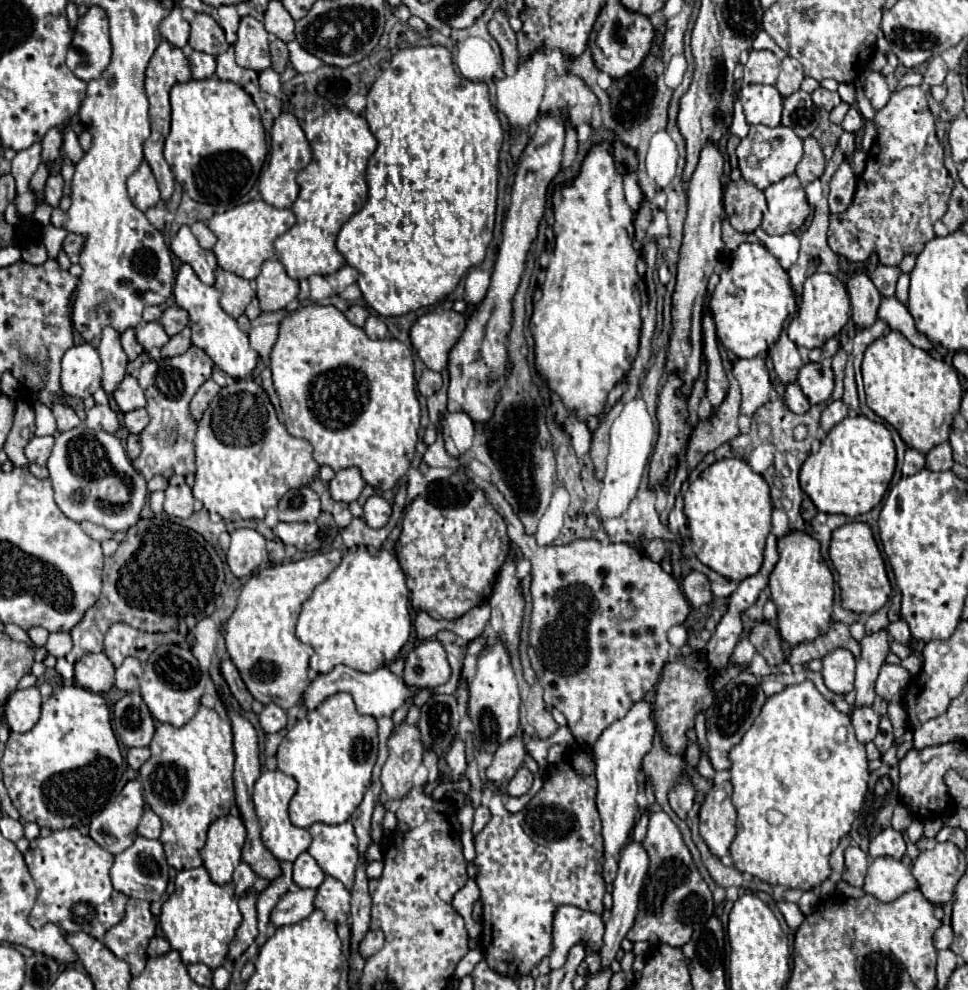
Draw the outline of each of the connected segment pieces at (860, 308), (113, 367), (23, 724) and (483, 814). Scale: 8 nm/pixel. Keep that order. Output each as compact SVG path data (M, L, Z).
M854 275L846 283L852 301L852 319L856 327L870 327L876 321L876 311L880 305L880 293L868 275Z
M110 327L104 329L104 335L98 343L98 353L102 359L102 389L108 397L112 397L112 393L126 375L128 359L120 347L120 337Z
M28 687L14 691L6 703L6 723L14 733L30 731L40 719L40 691Z
M480 805L478 809L476 809L476 813L474 813L474 825L472 825L472 833L476 835L486 823L488 823L488 819L490 819L490 811L484 807L484 805Z

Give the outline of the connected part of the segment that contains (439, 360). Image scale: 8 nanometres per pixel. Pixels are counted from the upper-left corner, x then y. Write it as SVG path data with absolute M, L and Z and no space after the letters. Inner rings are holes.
M436 309L422 315L410 329L418 357L432 371L442 371L448 353L466 329L466 317L454 310Z

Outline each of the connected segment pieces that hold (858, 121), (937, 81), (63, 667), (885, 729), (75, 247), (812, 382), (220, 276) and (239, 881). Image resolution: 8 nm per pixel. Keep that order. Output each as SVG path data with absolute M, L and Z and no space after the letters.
M850 107L848 113L846 113L846 117L844 117L844 121L842 121L842 129L856 133L856 131L862 129L862 123L864 123L864 119L862 119L860 111L856 107Z
M934 57L934 59L928 63L928 67L926 67L924 83L926 83L928 87L932 87L932 85L942 85L946 73L948 73L948 67L946 67L944 59L942 59L942 57Z
M64 657L57 659L55 669L64 680L66 681L73 680L74 666L70 664Z
M882 717L880 719L880 729L878 729L878 735L874 739L874 745L878 747L878 751L884 755L894 743L894 733L892 733L892 725L888 721L888 717Z
M68 233L68 235L66 235L66 239L64 239L64 243L62 243L62 247L64 247L64 251L68 253L68 257L70 257L70 259L78 259L78 253L80 253L82 243L84 243L84 239L82 239L80 235Z
M806 363L798 373L798 385L808 397L810 405L830 399L834 389L834 373L828 363Z
M224 269L216 271L216 287L222 293L220 305L232 319L238 319L254 297L254 291L246 279Z
M242 861L236 869L234 869L234 883L236 883L236 895L242 895L248 887L252 887L256 881L256 873Z

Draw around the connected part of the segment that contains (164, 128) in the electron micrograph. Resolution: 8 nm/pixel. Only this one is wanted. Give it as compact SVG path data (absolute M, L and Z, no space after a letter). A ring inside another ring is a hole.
M160 41L160 45L154 51L145 72L145 91L146 95L148 95L148 101L150 101L150 127L152 127L152 133L144 141L144 159L152 167L152 173L154 173L156 181L158 181L158 187L160 187L160 193L162 193L162 201L170 199L170 195L174 191L174 175L172 175L172 171L170 171L170 167L168 167L168 163L164 161L164 155L162 155L164 141L166 141L166 137L170 133L170 101L168 101L168 95L170 95L170 89L176 83L190 81L190 79L192 79L192 75L190 75L188 59L182 53L182 49L178 49L176 45L170 45L168 41Z

